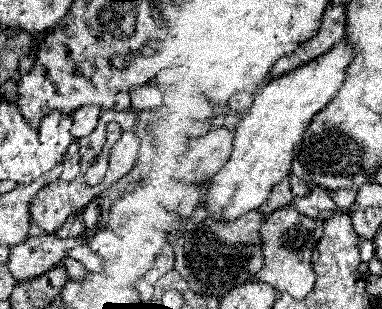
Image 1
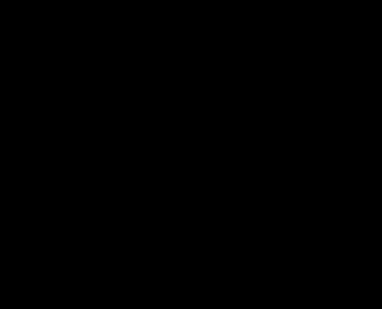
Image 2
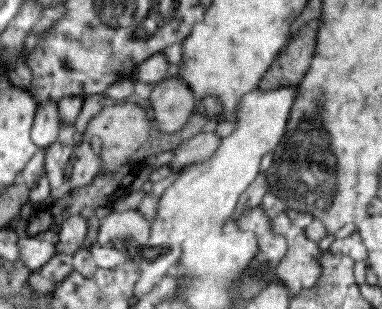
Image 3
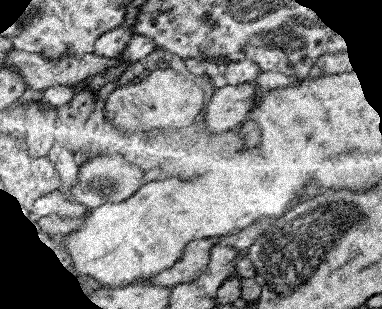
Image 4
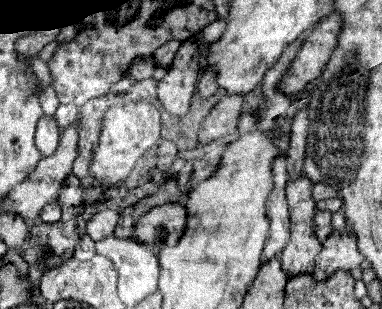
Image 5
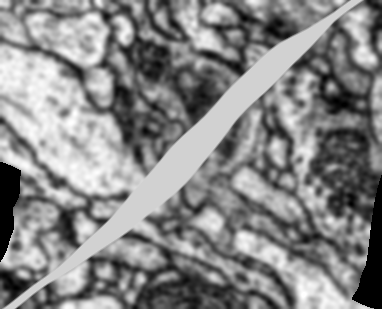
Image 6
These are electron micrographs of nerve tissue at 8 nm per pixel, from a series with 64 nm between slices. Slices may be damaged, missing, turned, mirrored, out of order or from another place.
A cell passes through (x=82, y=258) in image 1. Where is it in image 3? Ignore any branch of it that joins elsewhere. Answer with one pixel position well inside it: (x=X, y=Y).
(x=107, y=257)

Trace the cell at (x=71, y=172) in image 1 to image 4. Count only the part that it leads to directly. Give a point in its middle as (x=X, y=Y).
(x=56, y=97)

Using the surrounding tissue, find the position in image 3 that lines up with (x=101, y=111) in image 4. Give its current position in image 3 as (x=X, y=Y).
(x=81, y=183)

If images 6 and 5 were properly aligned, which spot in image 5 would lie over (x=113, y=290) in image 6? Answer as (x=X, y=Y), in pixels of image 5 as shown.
(x=344, y=210)

